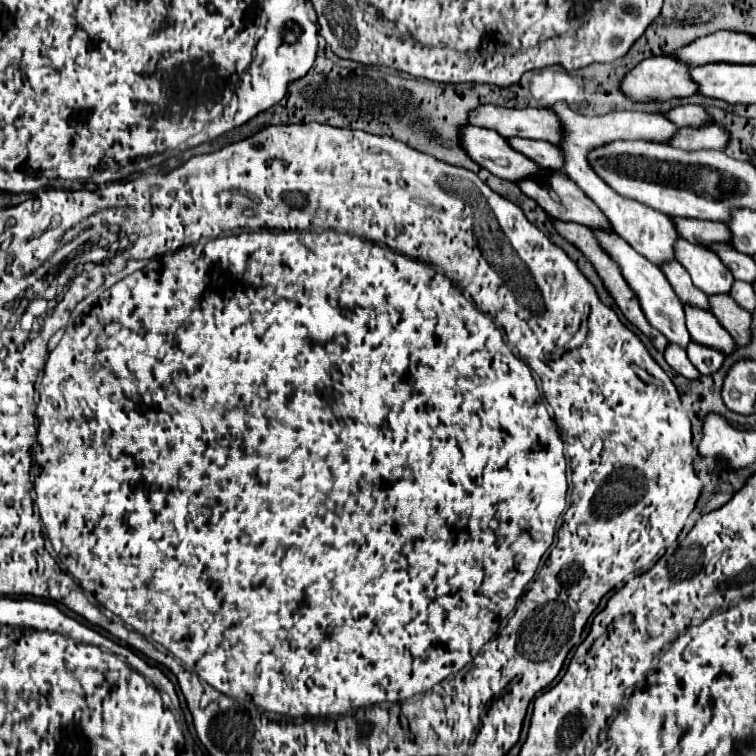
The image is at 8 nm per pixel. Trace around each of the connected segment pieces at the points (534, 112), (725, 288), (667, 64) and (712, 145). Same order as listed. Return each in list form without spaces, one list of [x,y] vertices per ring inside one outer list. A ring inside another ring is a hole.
[[[481,105],[469,113],[469,123],[497,131],[501,137],[543,139],[553,145],[561,141],[559,119],[549,109],[507,109],[499,105]]]
[[[679,237],[679,241],[675,241],[675,259],[689,271],[695,287],[703,293],[729,293],[733,275],[713,251],[703,249],[703,245],[691,245]]]
[[[657,55],[641,61],[627,73],[621,83],[625,95],[635,101],[689,97],[699,91],[691,81],[691,67],[683,65],[675,55]]]
[[[711,121],[711,125],[701,125],[699,129],[679,127],[679,133],[667,141],[667,145],[683,151],[703,151],[703,149],[713,149],[713,151],[725,151],[727,149],[727,139],[729,139],[729,129],[725,125],[719,125],[717,121]]]

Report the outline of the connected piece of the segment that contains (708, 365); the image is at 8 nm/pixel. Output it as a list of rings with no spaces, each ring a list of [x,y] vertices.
[[[691,341],[691,345],[687,345],[687,355],[689,355],[689,361],[697,367],[697,371],[705,373],[705,375],[717,371],[725,359],[725,355],[719,353],[717,349],[699,345],[695,341]]]

